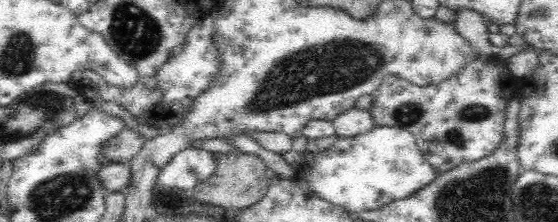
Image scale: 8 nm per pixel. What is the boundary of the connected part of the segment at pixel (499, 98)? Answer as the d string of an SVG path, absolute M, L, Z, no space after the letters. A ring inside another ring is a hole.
M474 58L467 61L463 68L460 68L452 77L440 81L440 83L432 85L414 85L408 81L408 79L398 75L398 74L388 74L384 76L382 81L376 86L376 89L371 93L372 103L369 108L370 115L372 116L374 126L378 127L395 127L398 129L405 129L409 131L414 137L419 150L428 158L428 161L435 168L436 177L440 177L442 173L448 173L452 171L454 167L462 165L462 163L472 163L473 161L478 161L483 157L494 153L494 150L498 147L500 140L503 136L503 123L505 118L505 107L507 99L515 94L518 94L516 85L519 82L518 78L514 77L507 68L507 61L499 60L484 60L483 58Z

